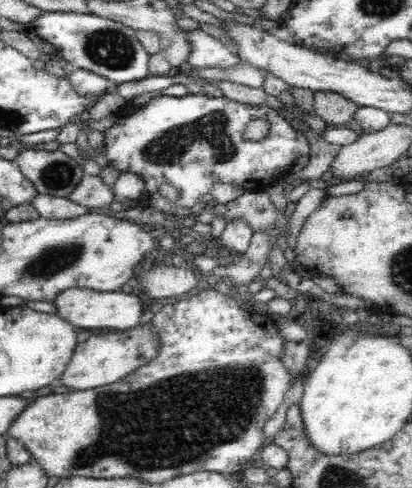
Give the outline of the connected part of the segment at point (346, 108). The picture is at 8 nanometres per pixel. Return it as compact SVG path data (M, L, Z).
M334 91L314 92L314 113L331 126L345 126L347 121L354 119L357 105Z

